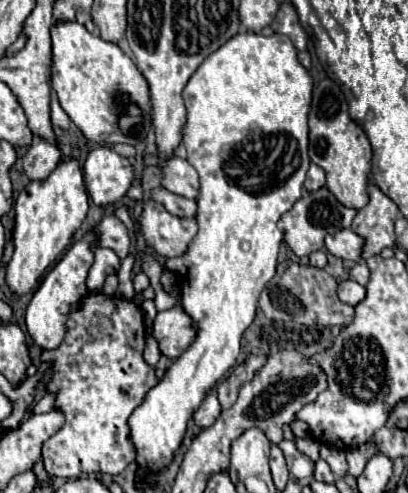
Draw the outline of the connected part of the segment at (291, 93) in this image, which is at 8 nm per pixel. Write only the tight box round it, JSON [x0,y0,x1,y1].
[130,33,312,471]

